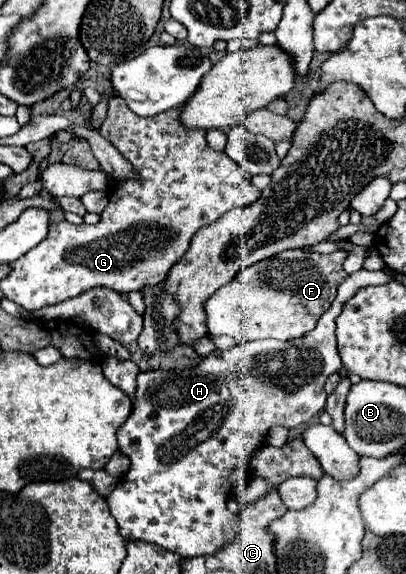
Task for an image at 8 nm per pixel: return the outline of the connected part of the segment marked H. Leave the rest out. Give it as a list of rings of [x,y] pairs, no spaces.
[[[359,270],[355,274],[351,274],[341,286],[338,288],[338,294],[335,298],[335,302],[329,306],[329,310],[319,318],[317,326],[301,336],[301,338],[295,338],[295,340],[287,340],[287,342],[279,342],[279,340],[257,340],[257,342],[243,342],[239,346],[235,346],[233,350],[221,350],[217,354],[211,354],[211,356],[205,356],[203,362],[191,370],[169,370],[169,372],[163,372],[163,370],[153,370],[153,372],[141,372],[137,376],[137,392],[135,392],[135,408],[131,412],[131,416],[127,418],[127,422],[117,430],[117,440],[119,440],[119,450],[131,460],[131,468],[129,472],[121,478],[121,482],[115,486],[115,490],[107,496],[107,504],[109,504],[109,510],[113,514],[113,518],[117,520],[117,526],[119,526],[119,534],[125,538],[125,540],[143,540],[143,542],[151,542],[151,544],[157,544],[157,546],[163,546],[183,558],[195,558],[195,556],[205,556],[205,554],[215,554],[229,538],[233,538],[235,530],[237,530],[237,520],[235,516],[227,510],[225,502],[227,502],[227,496],[231,492],[231,488],[235,486],[235,482],[243,476],[243,472],[249,468],[249,460],[253,456],[253,452],[265,442],[265,436],[267,436],[267,430],[271,426],[289,426],[289,428],[295,428],[299,424],[307,424],[315,414],[319,414],[323,408],[325,408],[325,400],[327,400],[327,394],[323,390],[325,386],[325,380],[329,374],[333,372],[339,372],[343,368],[341,364],[341,358],[339,358],[339,352],[337,352],[337,342],[335,342],[335,318],[341,314],[341,308],[344,307],[345,302],[354,296],[355,292],[361,286],[371,286],[371,284],[383,284],[387,282],[389,276],[385,272],[369,272],[369,270]]]

